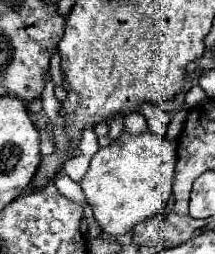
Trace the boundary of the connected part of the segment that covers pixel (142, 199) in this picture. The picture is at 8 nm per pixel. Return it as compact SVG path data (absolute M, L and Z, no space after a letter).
M126 129L122 135L112 141L108 147L98 149L98 153L90 161L88 173L82 177L80 187L92 205L94 217L98 225L114 235L120 237L132 229L138 221L162 211L168 205L172 195L172 181L176 169L176 145L170 143L166 137L156 135L152 129L146 129L140 135L128 133Z

